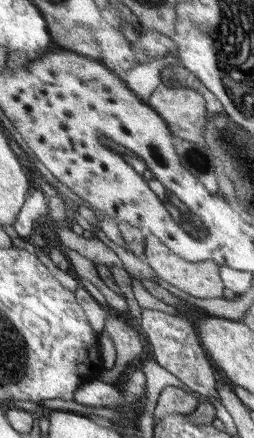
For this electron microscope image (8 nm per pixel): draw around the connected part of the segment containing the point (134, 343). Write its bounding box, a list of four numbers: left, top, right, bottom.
[100,313,145,385]

